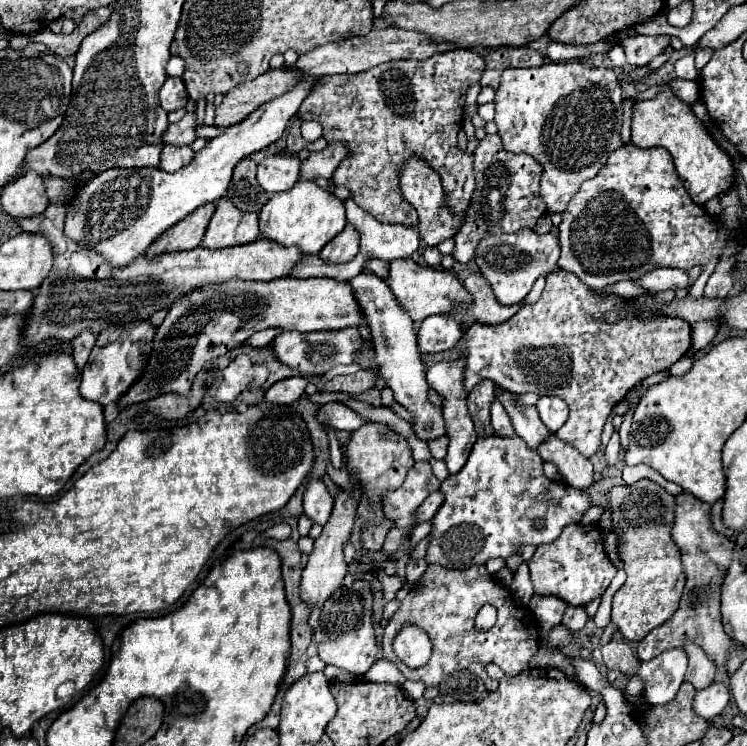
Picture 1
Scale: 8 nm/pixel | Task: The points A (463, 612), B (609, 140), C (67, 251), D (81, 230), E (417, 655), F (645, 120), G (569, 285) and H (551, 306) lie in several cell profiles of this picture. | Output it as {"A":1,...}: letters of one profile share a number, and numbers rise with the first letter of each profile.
{"A":1,"B":2,"C":3,"D":4,"E":5,"F":6,"G":7,"H":7}

